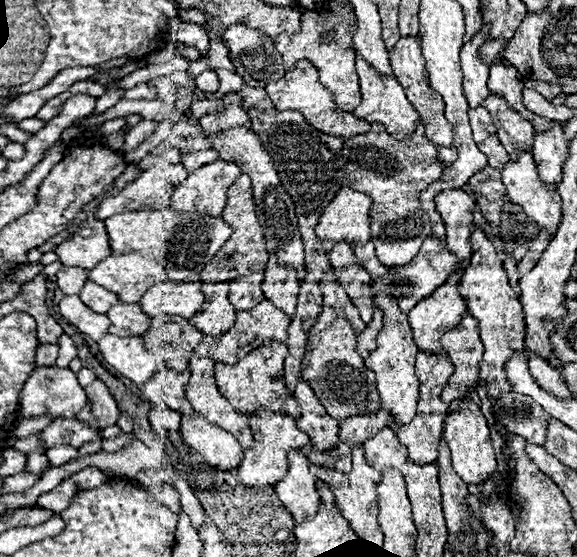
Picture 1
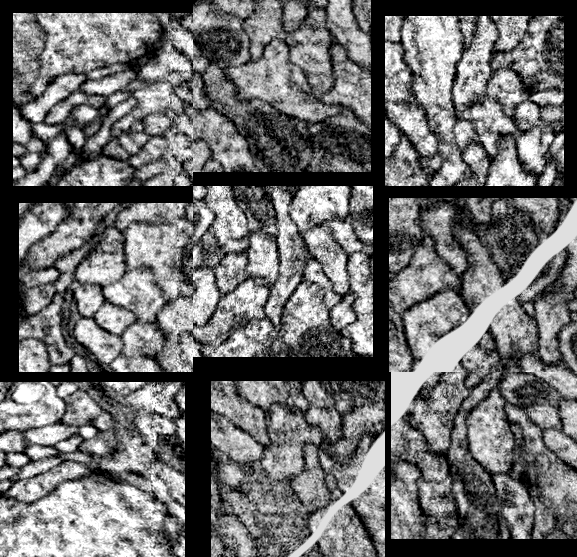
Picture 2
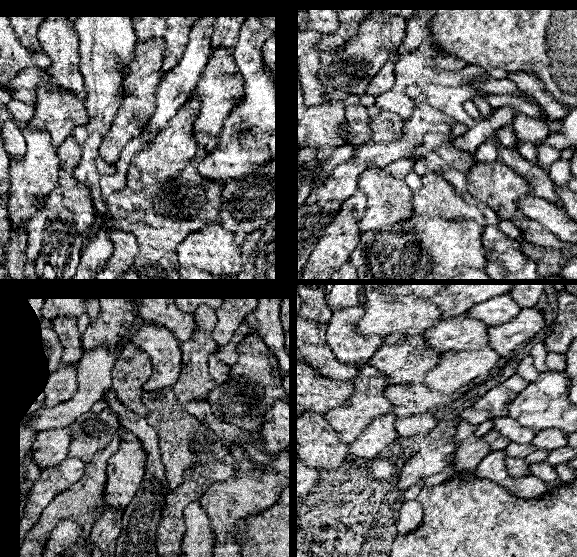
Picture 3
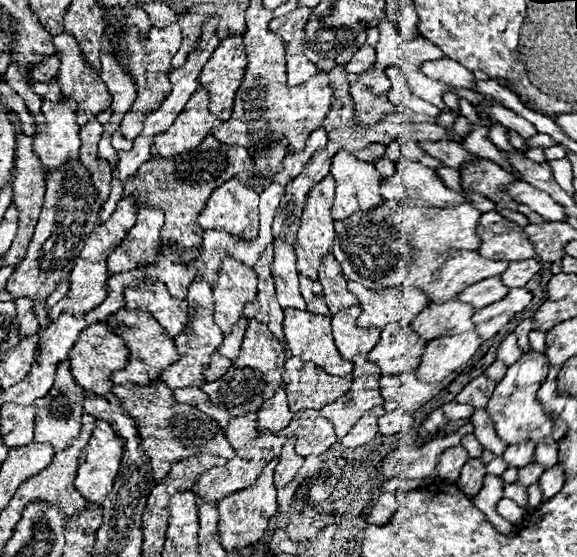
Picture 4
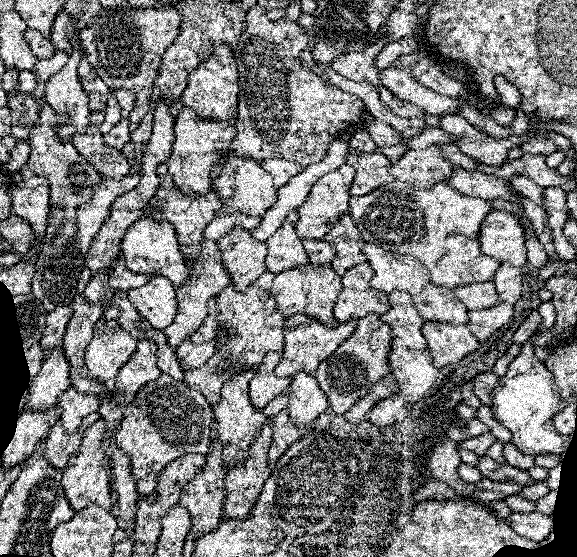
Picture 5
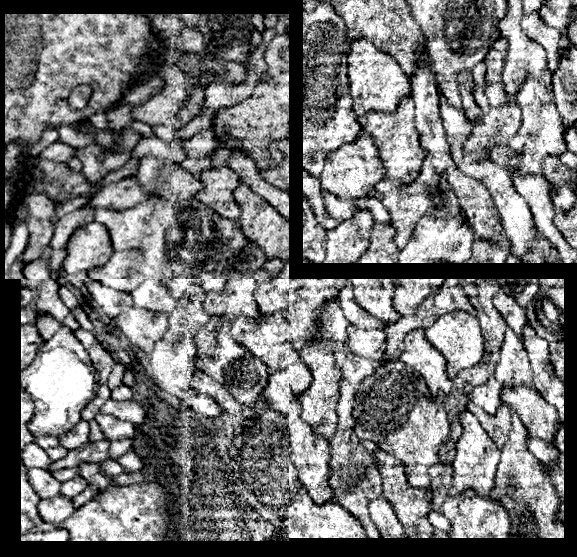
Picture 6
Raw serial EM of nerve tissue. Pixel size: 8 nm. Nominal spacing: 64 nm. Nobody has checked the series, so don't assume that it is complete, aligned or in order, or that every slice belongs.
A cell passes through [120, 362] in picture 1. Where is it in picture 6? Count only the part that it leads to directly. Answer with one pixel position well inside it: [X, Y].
[144, 328]

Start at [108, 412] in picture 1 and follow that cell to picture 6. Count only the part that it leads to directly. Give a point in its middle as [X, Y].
[103, 362]

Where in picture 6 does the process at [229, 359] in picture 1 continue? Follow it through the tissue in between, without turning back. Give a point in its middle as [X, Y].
[288, 283]

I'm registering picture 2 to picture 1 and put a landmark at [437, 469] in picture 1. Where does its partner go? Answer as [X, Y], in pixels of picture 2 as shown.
[451, 454]

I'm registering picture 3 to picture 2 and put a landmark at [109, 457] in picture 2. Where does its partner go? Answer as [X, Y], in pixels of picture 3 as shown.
[459, 454]

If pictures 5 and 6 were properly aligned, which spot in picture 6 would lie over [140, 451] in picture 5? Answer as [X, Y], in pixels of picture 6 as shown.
[421, 437]

